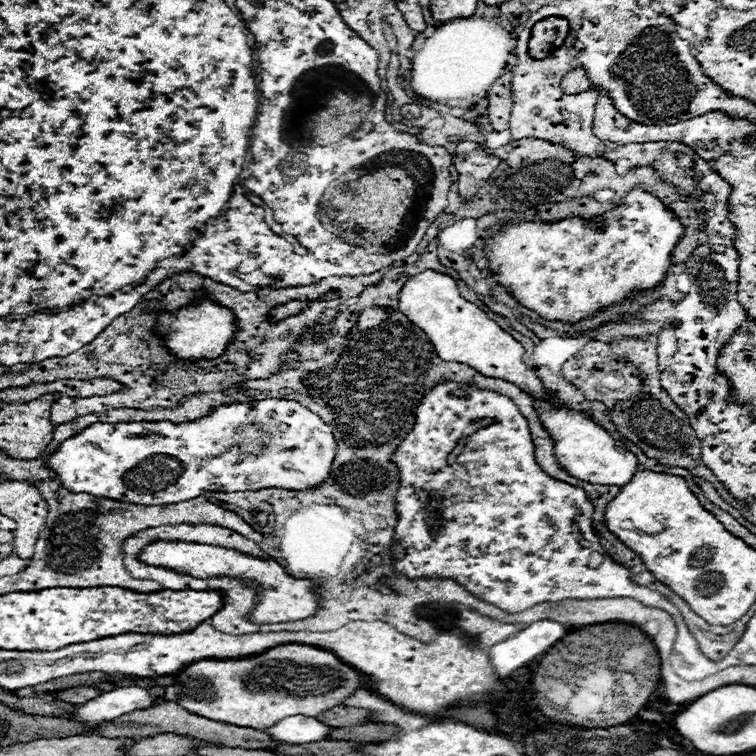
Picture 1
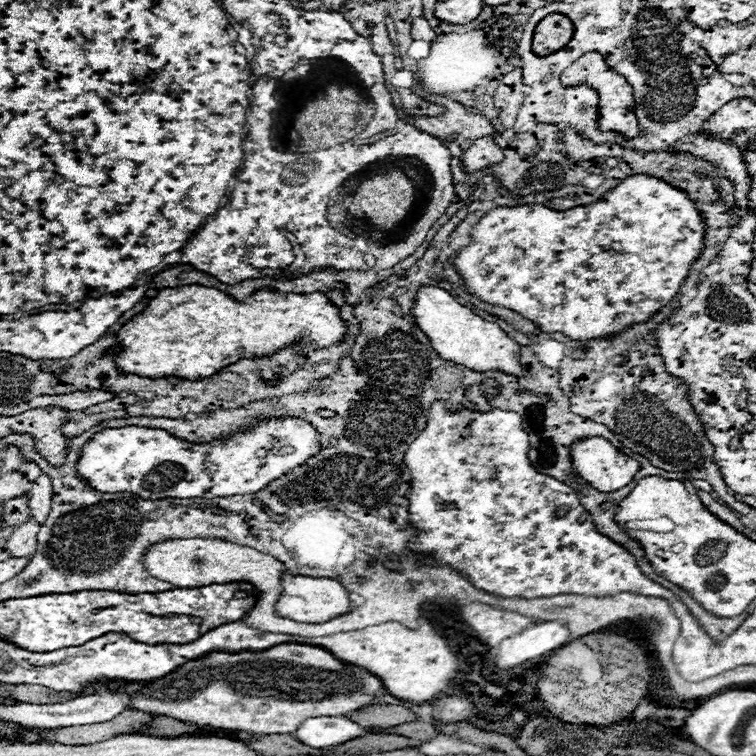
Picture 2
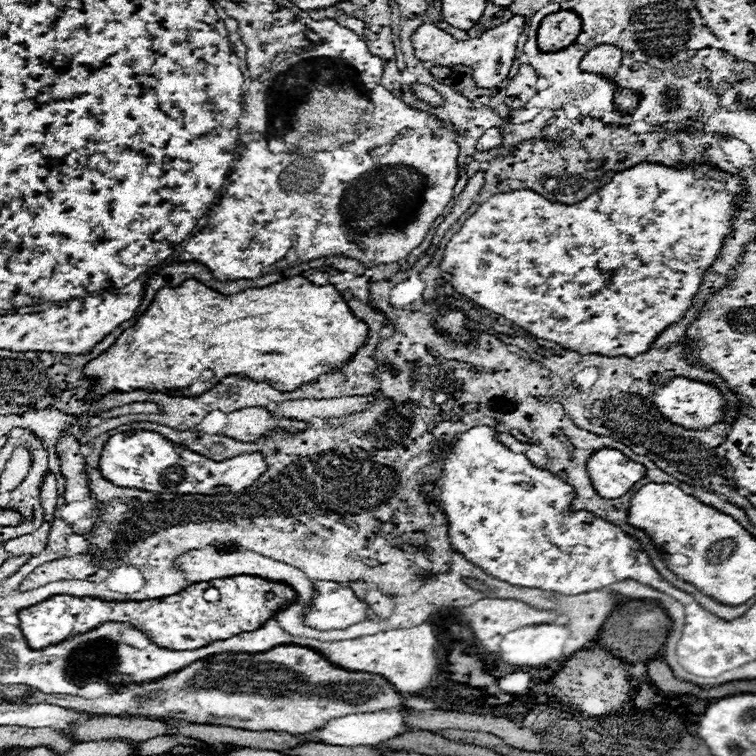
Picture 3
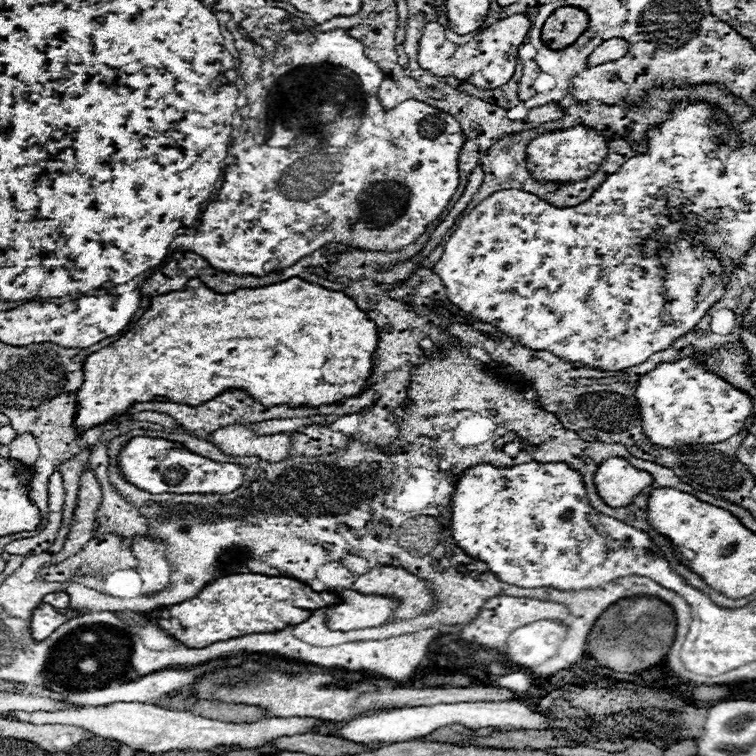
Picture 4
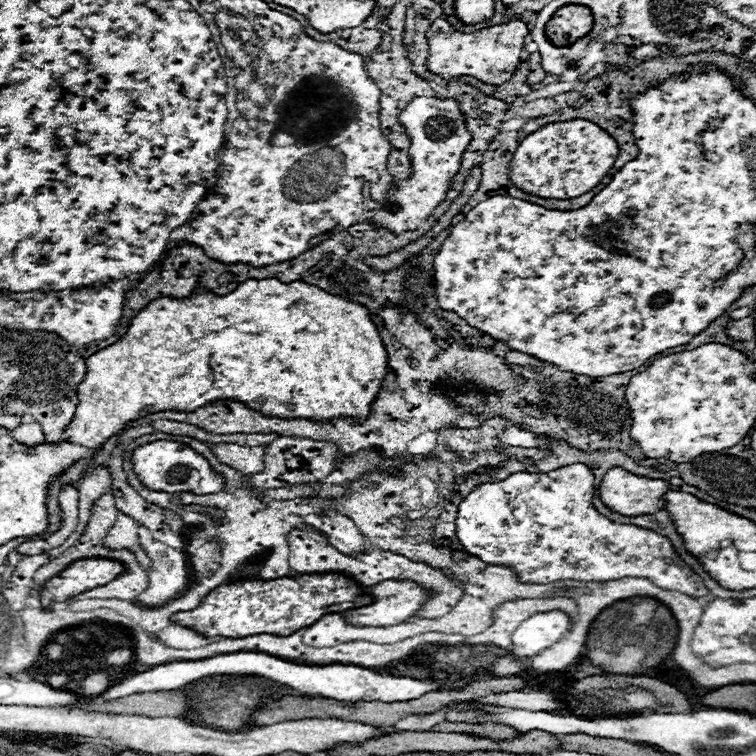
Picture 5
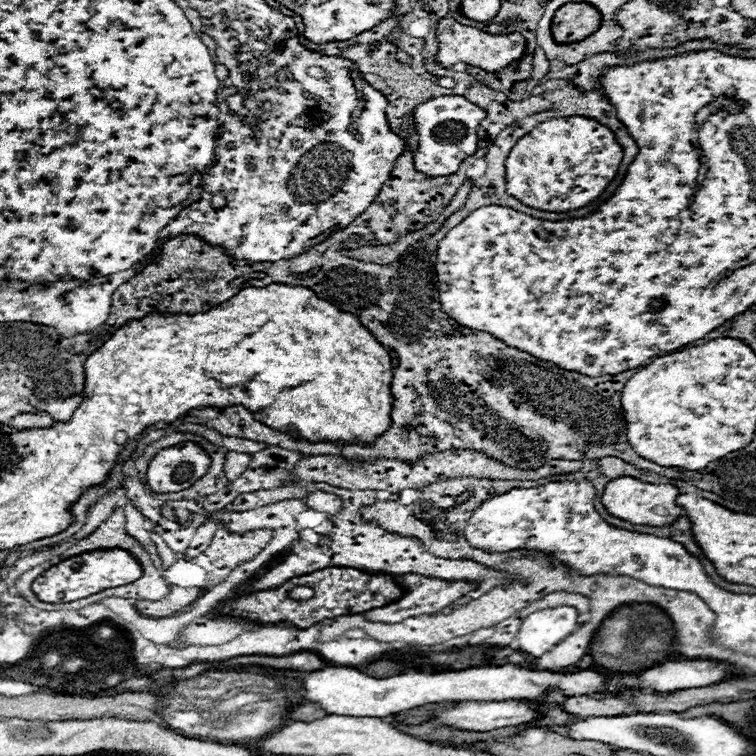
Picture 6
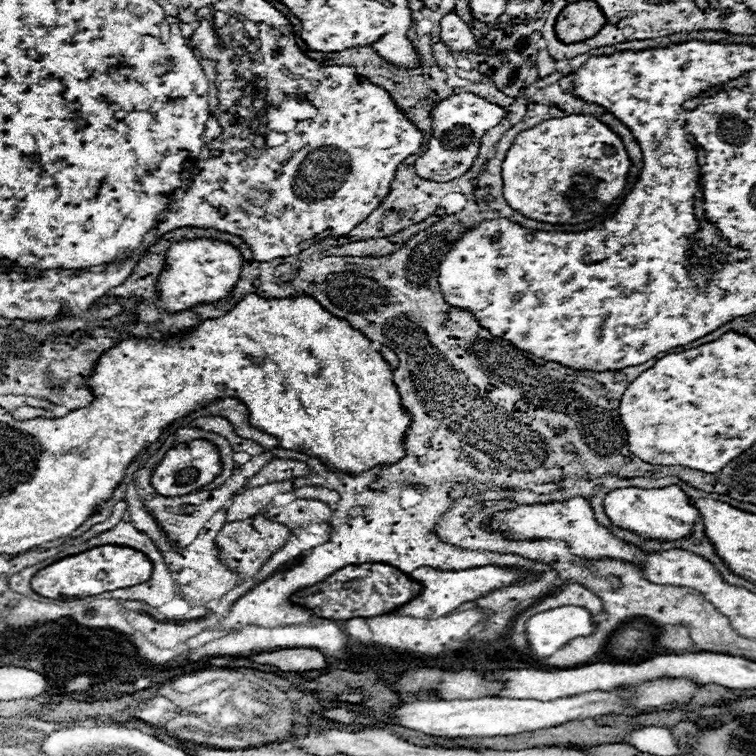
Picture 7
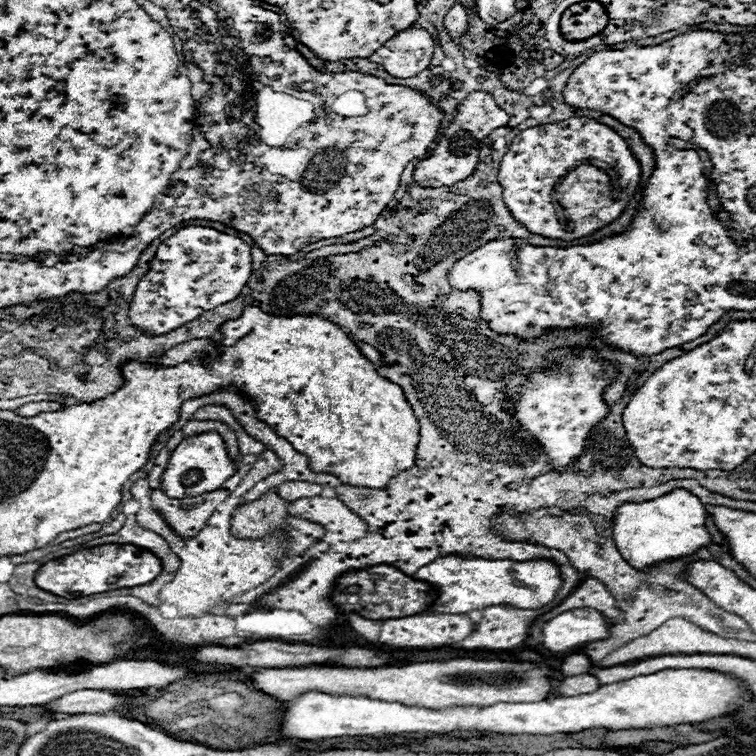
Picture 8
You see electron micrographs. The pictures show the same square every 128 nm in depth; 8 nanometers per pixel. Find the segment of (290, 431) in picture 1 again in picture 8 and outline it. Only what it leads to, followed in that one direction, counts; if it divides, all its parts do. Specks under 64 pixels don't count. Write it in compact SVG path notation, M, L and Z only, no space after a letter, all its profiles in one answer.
M202 432L186 436L172 452L168 468L162 474L162 488L170 498L190 498L218 490L236 472L236 462L228 456L226 444L218 432Z

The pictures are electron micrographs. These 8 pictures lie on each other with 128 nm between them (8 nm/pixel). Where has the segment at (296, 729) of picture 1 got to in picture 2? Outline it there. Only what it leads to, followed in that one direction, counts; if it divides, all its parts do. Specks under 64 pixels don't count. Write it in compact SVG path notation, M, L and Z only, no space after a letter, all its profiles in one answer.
M320 716L302 722L302 726L294 732L294 738L302 738L306 746L330 748L366 736L368 730L370 728L364 728L346 716Z

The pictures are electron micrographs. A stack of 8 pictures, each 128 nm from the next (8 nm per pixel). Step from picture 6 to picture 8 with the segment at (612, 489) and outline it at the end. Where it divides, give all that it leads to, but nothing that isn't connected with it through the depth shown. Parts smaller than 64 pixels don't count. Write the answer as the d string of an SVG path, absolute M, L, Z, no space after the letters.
M684 488L650 502L624 504L616 510L616 546L626 562L636 570L646 570L666 560L686 558L712 542L712 536L706 530L706 516L704 504Z

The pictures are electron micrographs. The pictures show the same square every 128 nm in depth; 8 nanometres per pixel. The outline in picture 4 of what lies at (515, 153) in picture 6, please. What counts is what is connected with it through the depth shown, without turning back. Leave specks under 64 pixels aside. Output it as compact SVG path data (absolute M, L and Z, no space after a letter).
M574 126L568 130L554 130L536 136L526 146L526 164L532 176L544 182L556 182L556 178L590 178L606 160L606 140L588 126Z

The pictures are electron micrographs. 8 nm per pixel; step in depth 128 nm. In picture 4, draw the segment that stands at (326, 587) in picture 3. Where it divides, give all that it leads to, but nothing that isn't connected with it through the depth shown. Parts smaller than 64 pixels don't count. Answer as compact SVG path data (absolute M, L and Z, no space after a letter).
M338 590L338 594L342 594L342 602L324 610L328 616L328 626L332 626L332 630L346 632L356 628L382 626L400 606L400 602L390 596L360 594L356 590Z

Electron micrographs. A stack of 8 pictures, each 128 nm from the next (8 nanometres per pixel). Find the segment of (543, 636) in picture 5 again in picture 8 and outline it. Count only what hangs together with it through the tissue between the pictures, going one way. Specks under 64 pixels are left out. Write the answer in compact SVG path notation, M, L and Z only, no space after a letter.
M592 608L568 610L544 624L542 646L550 652L570 652L584 644L606 640L610 622Z

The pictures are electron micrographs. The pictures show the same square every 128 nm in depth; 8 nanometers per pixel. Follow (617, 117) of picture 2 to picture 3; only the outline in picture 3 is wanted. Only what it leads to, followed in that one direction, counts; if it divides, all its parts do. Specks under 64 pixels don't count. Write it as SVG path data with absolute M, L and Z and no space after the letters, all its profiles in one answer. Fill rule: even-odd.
M602 44L586 52L586 56L580 62L580 70L614 76L614 70L618 70L620 62L622 62L622 50L612 44ZM620 90L620 94L618 94L618 110L630 112L630 110L634 110L634 106L638 106L636 94L632 94L630 90Z

